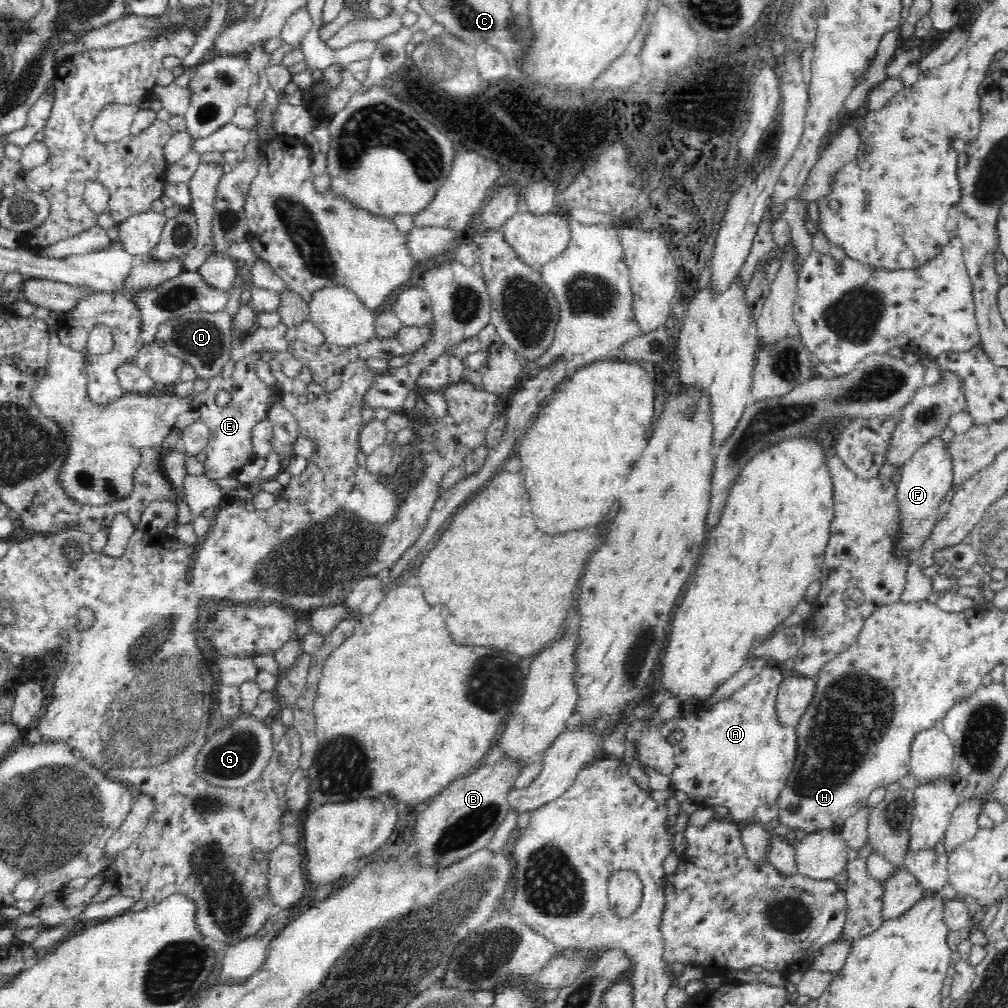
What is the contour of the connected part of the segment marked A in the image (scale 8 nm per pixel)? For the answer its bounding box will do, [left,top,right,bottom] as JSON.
[626,664,797,821]

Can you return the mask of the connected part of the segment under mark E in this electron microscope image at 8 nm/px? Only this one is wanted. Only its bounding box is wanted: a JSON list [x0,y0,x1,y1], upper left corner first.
[192,358,278,480]

